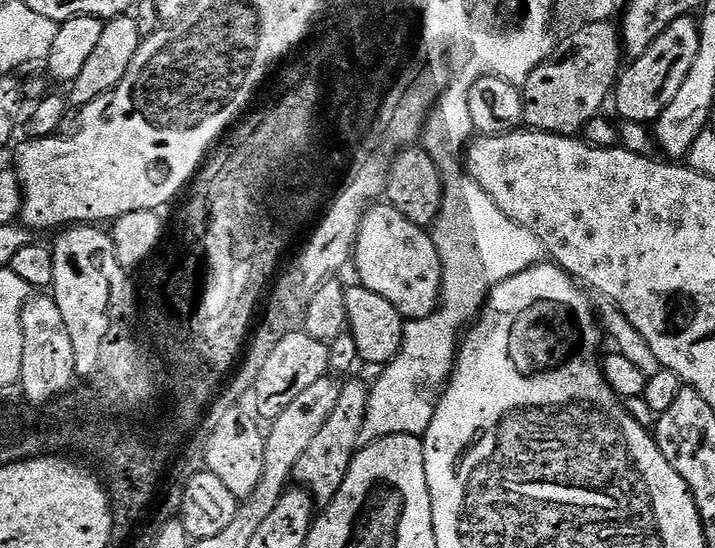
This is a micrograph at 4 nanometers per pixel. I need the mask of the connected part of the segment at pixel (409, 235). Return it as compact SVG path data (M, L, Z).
M377 202L368 209L356 239L355 264L359 283L366 290L374 290L374 294L382 294L408 320L426 318L438 307L442 282L438 250L431 235L410 222L393 204Z

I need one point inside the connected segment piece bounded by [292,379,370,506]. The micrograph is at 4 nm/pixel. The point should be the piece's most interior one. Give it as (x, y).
(323, 467)

